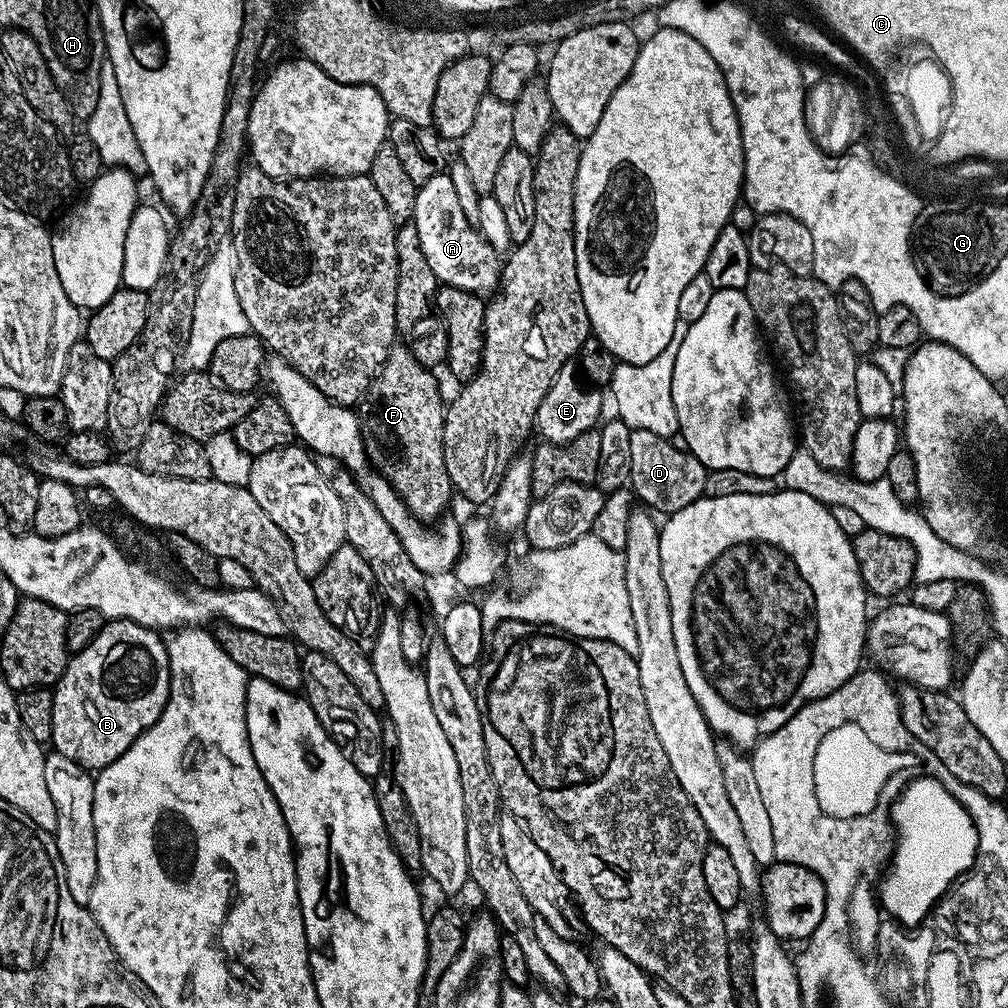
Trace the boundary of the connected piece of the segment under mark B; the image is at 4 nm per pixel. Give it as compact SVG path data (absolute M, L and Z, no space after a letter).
M109 619L98 638L69 659L60 681L52 688L54 730L51 747L83 768L104 768L124 753L146 729L154 726L154 722L158 722L169 694L170 658L165 637L159 631L135 624L132 620Z

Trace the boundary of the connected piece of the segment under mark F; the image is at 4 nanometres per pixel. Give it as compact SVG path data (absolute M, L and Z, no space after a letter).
M400 347L390 349L386 362L372 379L375 391L359 401L360 432L364 436L364 451L380 475L404 499L413 516L432 522L454 496L444 461L446 400L440 397L437 373L418 362L411 347Z

